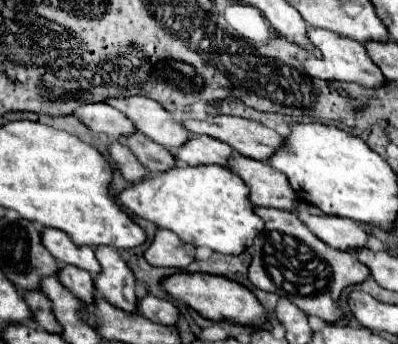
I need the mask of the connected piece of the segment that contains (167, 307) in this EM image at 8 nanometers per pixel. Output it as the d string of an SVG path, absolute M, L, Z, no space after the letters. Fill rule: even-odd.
M147 294L145 298L139 300L139 314L149 318L151 322L157 322L163 326L175 326L179 320L179 308L173 302L161 300L151 294Z

